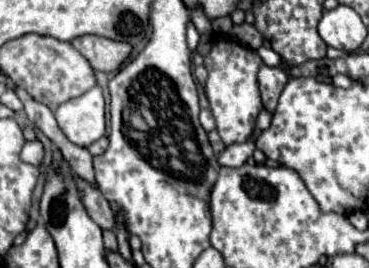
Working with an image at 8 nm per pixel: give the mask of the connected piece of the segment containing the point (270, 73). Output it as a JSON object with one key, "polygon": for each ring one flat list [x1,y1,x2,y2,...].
{"polygon":[[263,65,259,69,259,91,261,91,263,107,269,113,275,113,277,99,279,99,279,95,281,95,285,85,287,85,287,71,285,71,285,67]]}

